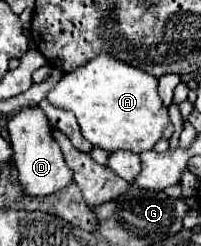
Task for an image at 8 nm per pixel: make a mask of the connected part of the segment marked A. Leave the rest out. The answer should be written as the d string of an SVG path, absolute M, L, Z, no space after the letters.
M106 54L72 74L64 74L46 98L52 106L74 112L84 138L108 152L130 150L140 154L152 150L170 122L168 108L158 96L158 80L144 74L144 70L116 62Z

